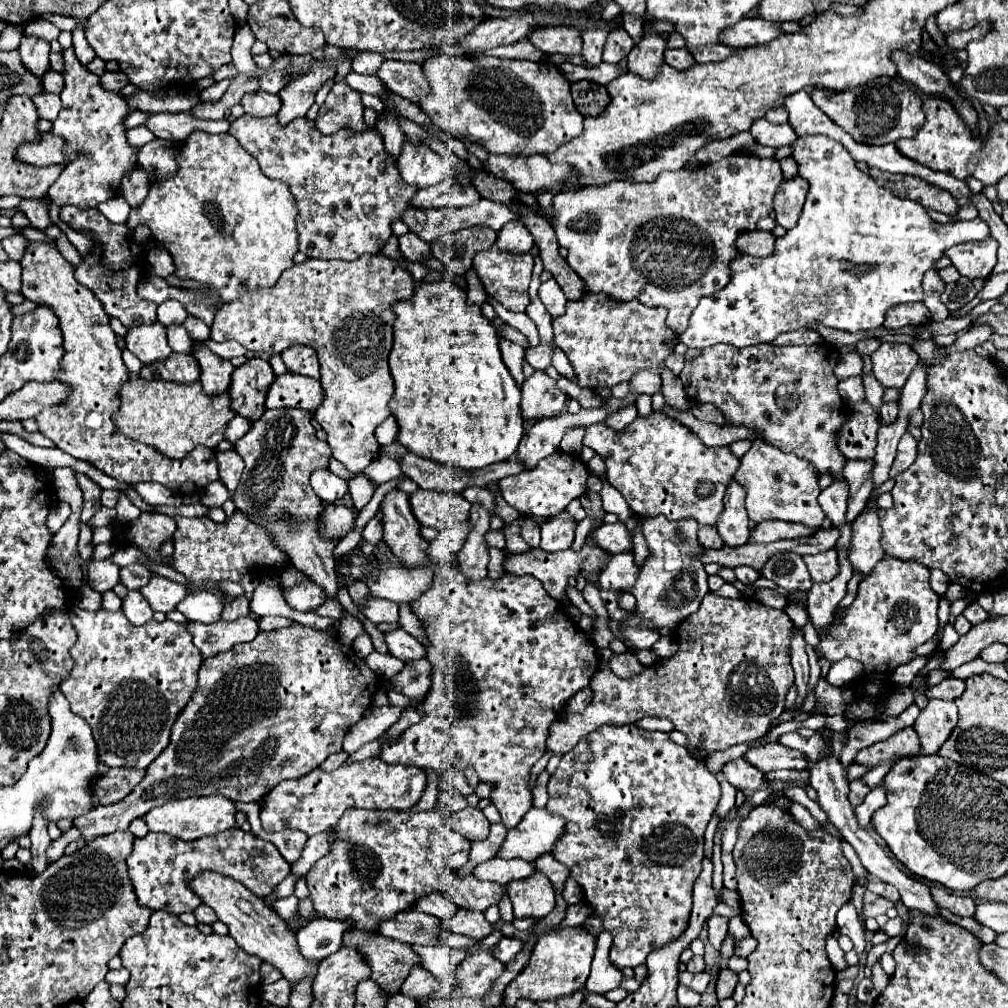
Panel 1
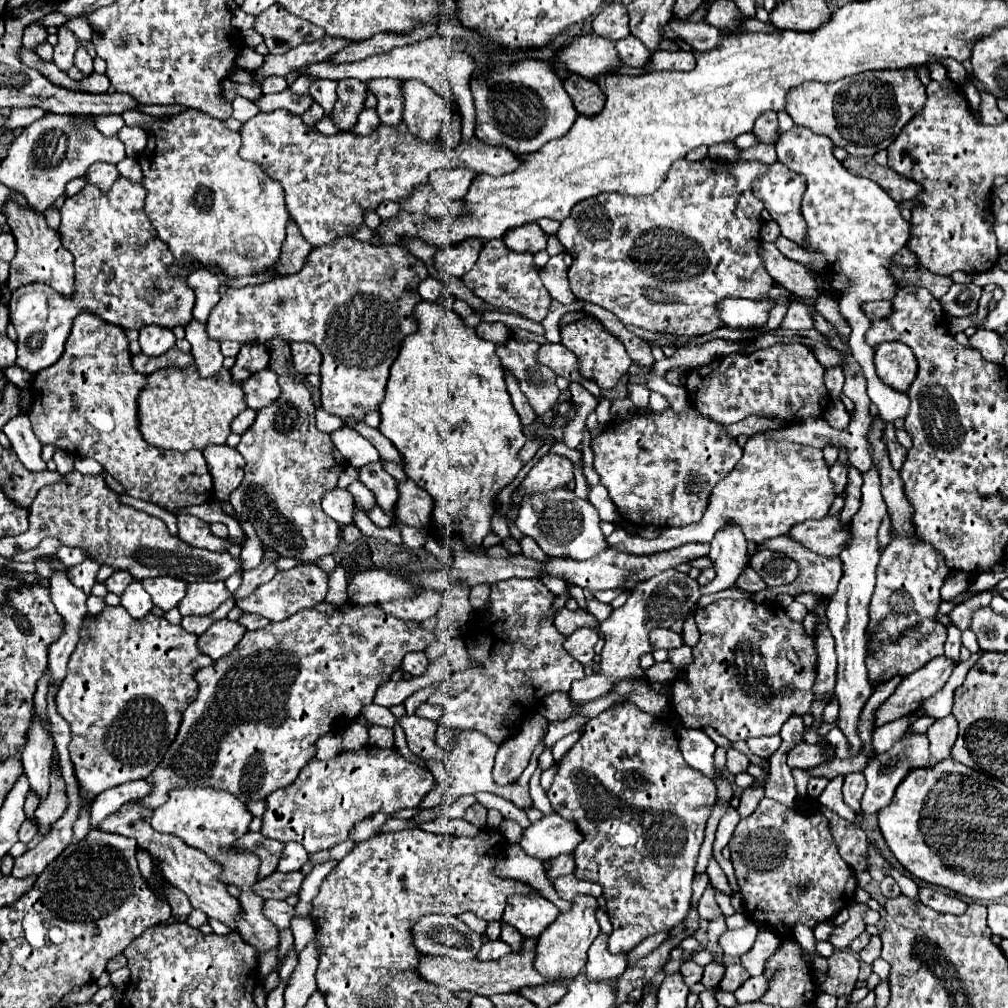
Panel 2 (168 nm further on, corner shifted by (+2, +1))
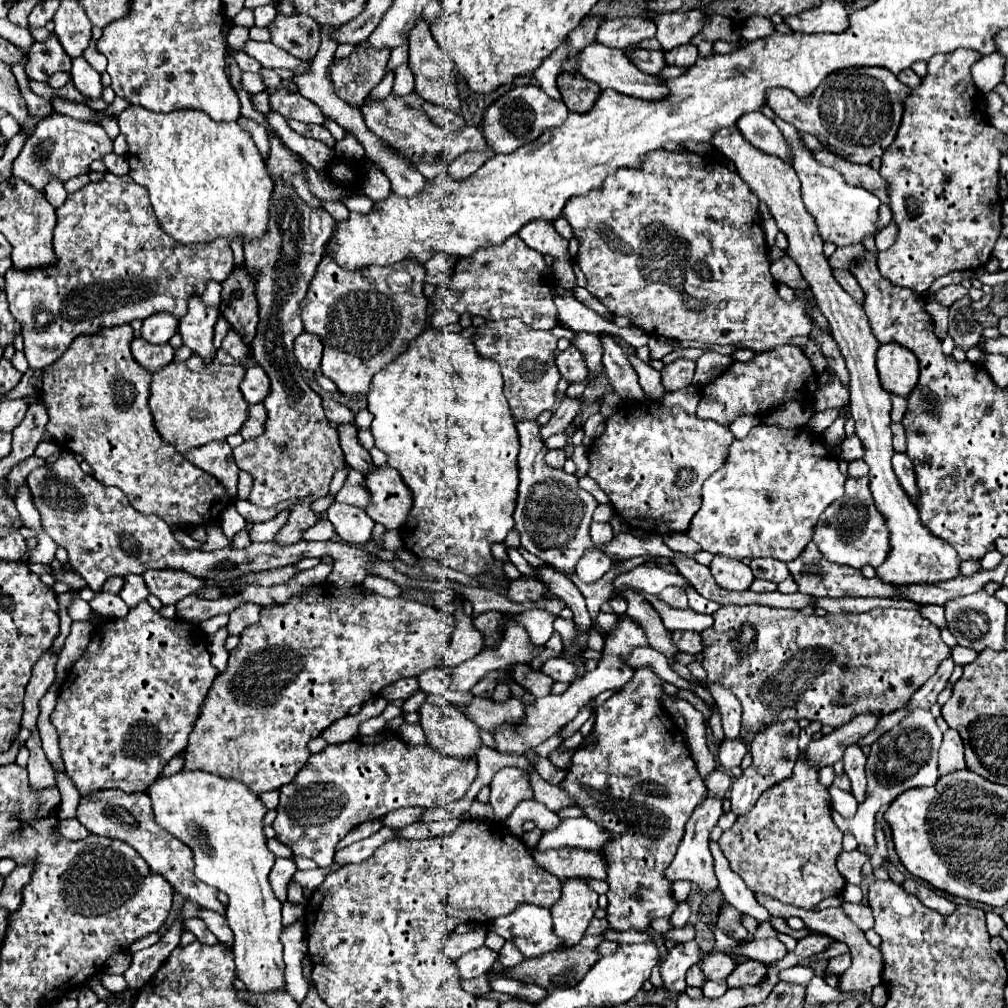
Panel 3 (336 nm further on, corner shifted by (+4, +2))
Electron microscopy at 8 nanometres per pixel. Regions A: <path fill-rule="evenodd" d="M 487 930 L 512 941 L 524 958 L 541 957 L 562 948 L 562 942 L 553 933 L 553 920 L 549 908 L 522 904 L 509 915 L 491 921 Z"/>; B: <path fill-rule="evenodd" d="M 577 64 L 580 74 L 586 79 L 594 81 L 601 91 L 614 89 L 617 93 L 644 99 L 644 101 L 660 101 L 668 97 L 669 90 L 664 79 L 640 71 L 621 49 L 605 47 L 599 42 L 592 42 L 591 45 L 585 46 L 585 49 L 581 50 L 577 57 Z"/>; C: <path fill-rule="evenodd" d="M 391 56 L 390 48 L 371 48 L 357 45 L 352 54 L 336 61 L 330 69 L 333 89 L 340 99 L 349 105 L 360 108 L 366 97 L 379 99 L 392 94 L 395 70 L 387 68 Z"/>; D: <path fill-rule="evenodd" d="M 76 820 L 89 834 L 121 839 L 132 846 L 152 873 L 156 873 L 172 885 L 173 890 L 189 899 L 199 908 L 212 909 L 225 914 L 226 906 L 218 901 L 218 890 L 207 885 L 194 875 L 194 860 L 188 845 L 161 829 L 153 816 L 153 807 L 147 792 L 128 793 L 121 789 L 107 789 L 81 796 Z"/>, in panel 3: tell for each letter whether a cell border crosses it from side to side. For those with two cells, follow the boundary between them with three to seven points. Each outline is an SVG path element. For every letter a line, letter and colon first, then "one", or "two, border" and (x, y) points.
A: one
B: one
C: two, border (387, 68), (378, 84), (369, 93), (370, 95)
D: one

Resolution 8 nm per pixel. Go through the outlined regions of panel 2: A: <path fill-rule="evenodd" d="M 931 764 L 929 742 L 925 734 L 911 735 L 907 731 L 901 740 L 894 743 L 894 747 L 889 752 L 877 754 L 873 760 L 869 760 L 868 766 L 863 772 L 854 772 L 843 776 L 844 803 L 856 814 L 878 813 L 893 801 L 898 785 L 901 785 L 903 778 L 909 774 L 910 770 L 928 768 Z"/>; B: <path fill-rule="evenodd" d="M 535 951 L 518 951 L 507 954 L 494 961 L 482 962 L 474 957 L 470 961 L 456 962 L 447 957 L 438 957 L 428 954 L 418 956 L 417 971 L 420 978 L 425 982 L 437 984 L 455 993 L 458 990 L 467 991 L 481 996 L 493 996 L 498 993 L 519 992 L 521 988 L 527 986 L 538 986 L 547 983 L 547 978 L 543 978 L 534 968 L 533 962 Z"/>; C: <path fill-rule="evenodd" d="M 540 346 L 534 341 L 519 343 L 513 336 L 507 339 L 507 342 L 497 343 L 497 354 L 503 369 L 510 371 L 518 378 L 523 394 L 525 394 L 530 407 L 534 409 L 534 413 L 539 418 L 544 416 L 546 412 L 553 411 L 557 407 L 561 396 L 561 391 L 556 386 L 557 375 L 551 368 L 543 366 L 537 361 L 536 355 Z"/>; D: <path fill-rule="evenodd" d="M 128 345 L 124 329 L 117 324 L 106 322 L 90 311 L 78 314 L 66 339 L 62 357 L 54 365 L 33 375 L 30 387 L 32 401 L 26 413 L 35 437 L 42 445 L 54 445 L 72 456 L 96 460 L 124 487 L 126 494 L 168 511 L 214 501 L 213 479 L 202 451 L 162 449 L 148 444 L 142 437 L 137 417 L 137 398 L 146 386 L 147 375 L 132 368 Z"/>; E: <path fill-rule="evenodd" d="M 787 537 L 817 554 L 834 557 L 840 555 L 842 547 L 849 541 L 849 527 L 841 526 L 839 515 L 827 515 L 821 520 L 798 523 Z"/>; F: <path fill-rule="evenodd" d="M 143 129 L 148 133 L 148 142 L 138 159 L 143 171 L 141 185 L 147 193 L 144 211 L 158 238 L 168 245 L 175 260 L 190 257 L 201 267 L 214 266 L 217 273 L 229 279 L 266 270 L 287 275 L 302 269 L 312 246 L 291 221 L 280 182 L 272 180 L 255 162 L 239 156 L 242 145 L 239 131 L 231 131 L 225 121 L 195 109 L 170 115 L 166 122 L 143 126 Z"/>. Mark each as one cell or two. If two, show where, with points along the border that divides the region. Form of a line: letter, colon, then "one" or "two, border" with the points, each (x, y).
A: two, border (863, 772), (866, 785), (860, 800), (861, 812)
B: one
C: one
D: one
E: one
F: two, border (291, 221), (285, 227), (286, 235), (274, 269)

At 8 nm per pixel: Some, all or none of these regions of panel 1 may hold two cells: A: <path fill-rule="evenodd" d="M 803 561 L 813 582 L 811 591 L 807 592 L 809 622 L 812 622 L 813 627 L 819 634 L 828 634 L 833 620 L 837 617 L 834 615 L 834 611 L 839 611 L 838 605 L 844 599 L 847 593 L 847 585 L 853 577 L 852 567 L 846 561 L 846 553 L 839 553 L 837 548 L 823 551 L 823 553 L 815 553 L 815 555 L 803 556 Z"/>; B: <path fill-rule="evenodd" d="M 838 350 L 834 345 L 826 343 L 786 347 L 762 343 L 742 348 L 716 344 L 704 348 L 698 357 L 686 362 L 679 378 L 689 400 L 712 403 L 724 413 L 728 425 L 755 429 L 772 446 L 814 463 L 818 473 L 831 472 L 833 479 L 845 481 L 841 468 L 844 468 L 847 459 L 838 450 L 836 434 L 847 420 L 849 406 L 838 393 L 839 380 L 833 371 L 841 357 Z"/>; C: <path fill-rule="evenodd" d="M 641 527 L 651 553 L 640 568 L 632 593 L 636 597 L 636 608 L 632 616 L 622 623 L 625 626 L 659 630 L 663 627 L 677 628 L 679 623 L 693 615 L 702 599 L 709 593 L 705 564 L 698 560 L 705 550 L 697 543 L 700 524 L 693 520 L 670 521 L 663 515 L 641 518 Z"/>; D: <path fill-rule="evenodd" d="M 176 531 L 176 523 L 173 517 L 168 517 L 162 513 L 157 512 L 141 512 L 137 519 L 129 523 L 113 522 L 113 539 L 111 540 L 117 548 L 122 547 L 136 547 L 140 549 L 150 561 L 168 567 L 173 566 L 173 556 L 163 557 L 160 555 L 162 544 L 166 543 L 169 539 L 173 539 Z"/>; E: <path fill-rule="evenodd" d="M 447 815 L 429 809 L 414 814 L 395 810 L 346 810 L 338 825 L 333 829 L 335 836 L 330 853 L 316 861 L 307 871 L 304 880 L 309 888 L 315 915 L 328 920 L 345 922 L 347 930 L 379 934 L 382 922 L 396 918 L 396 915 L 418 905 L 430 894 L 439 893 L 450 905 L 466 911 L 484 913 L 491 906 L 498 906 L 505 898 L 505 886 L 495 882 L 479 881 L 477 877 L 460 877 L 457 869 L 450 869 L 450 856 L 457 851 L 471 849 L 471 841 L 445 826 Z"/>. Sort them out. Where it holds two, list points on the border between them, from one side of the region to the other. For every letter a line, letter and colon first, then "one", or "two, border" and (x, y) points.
A: two, border (839, 553), (839, 573), (826, 582), (813, 584)
B: one
C: one
D: one
E: one

